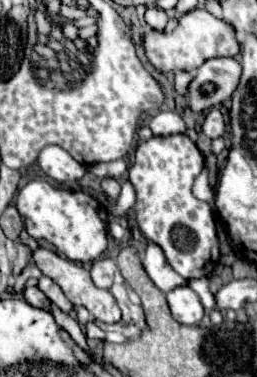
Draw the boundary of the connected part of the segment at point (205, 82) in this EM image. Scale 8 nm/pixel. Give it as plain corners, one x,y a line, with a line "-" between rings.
217,57
205,61
189,85
189,107
193,111
205,111
223,103
237,89
239,77
241,65
233,57

